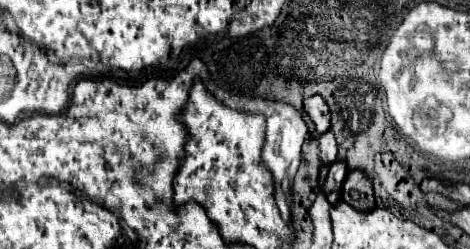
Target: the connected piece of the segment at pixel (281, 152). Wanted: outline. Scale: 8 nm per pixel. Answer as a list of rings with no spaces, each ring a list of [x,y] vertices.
[[[204,84],[208,88],[208,92],[226,108],[244,112],[244,114],[262,114],[266,118],[266,140],[262,146],[262,162],[266,164],[266,168],[272,172],[274,176],[274,198],[280,210],[280,216],[290,222],[290,206],[288,206],[288,194],[282,190],[282,180],[288,178],[290,182],[294,180],[294,174],[300,166],[300,148],[304,144],[304,138],[308,134],[308,128],[300,116],[298,110],[292,110],[292,106],[284,104],[284,102],[264,102],[264,100],[256,100],[256,98],[240,98],[238,94],[224,94],[224,90],[212,90],[212,84]]]

